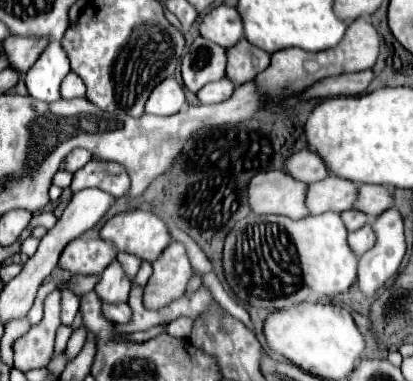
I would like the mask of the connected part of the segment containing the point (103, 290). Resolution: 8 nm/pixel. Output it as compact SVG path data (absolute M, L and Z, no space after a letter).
M113 261L101 273L101 281L95 285L95 293L99 295L99 299L103 303L111 303L111 305L127 303L129 289L131 289L131 283L127 281L127 277L125 277L125 273L117 261Z

